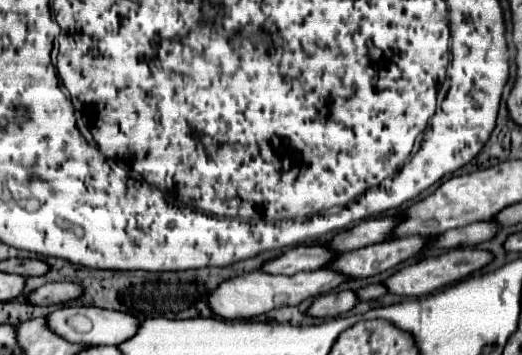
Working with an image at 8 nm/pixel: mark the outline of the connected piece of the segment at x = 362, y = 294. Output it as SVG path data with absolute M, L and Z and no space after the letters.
M377 283L377 285L367 285L367 287L355 291L357 301L373 301L373 299L377 299L377 297L381 297L381 295L385 295L385 293L387 293L387 289L385 289L381 283Z

